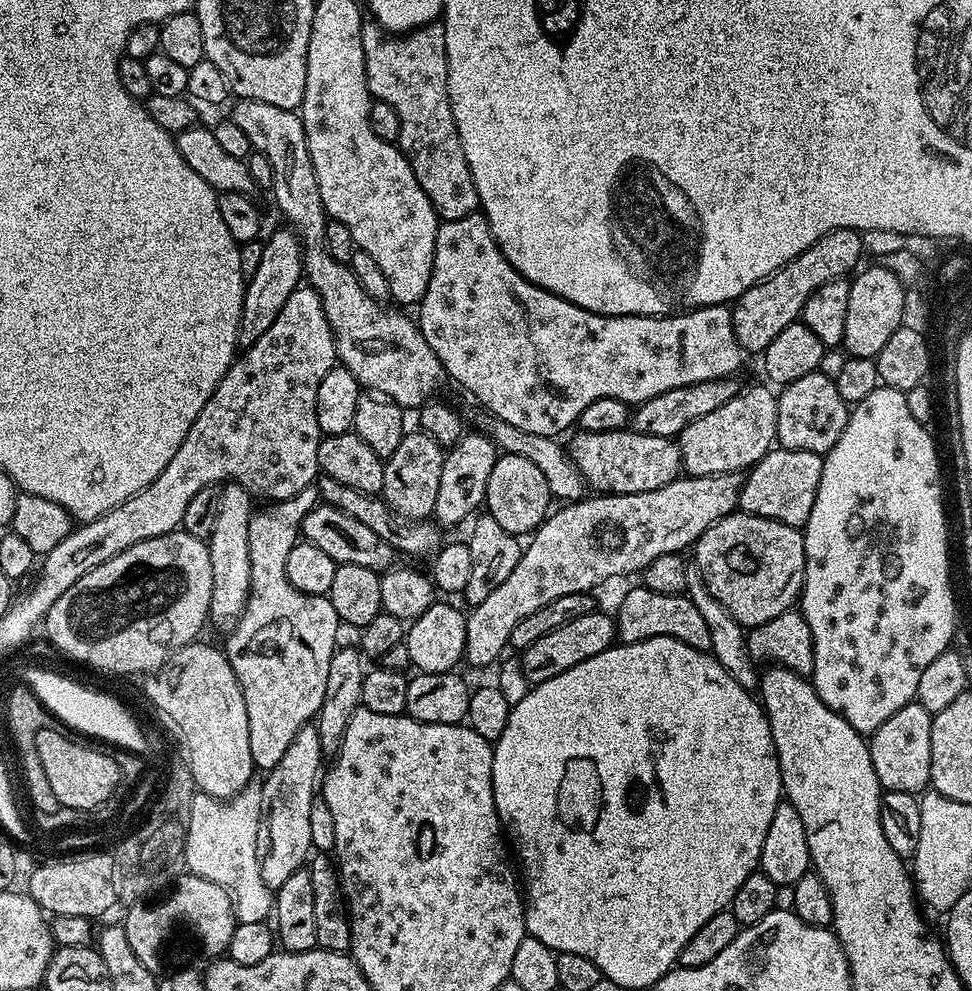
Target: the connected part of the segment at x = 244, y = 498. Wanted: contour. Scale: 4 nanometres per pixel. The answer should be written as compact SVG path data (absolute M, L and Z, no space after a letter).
M225 483L220 488L218 519L214 522L214 534L206 541L210 554L210 610L211 627L231 630L240 621L240 615L250 594L250 518L254 511L254 497L241 484Z

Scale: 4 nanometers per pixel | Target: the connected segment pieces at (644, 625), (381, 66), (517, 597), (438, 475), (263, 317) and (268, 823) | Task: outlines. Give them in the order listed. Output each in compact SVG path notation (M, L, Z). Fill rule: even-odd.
M637 586L621 598L620 609L614 612L614 619L619 643L633 644L650 638L673 636L678 642L686 642L686 646L694 646L694 650L711 653L710 629L706 627L698 606L694 606L687 595L658 594L649 588Z
M375 22L365 23L362 30L362 50L366 54L366 78L373 101L381 100L398 113L400 138L398 147L414 170L418 186L430 198L437 217L441 221L466 218L480 206L478 190L472 181L466 154L462 154L462 142L458 138L458 126L452 121L452 107L448 101L448 59L446 58L446 34L443 23L433 22L412 32L393 34L385 32Z
M739 472L714 474L713 476L681 475L680 479L662 486L658 490L639 492L638 494L592 494L583 500L574 500L557 507L548 519L540 523L540 527L531 533L530 539L523 545L520 561L514 570L510 570L510 578L498 586L498 590L482 602L475 605L467 613L466 650L464 660L476 668L484 668L492 664L504 648L509 647L508 639L514 626L526 618L526 614L534 614L534 610L542 610L546 602L554 602L554 598L562 598L562 594L591 593L595 584L604 584L615 576L628 576L631 572L643 573L654 558L662 558L662 554L683 553L684 548L691 549L696 539L714 522L726 518L737 511L740 502L740 485L742 476Z
M419 430L405 431L402 442L398 442L398 450L384 460L384 490L382 499L388 503L393 512L397 512L406 520L428 520L434 513L434 502L438 502L438 485L442 478L442 462L445 449L434 438L430 438Z
M283 226L272 237L264 240L262 259L258 262L258 271L247 277L244 286L244 301L242 302L242 318L240 319L239 347L250 347L266 330L270 330L274 318L282 306L286 306L286 298L298 287L301 287L304 276L304 254L300 247L300 237L291 227Z
M315 723L302 726L298 734L294 734L294 742L286 754L282 754L278 766L274 766L262 780L262 802L264 814L260 825L260 843L258 855L262 882L273 890L281 888L300 868L305 867L308 852L313 851L310 842L310 804L318 795L318 781L322 776L320 763L326 757L322 750L320 735Z

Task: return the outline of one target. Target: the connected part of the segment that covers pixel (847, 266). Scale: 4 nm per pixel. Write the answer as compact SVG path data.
M835 228L826 234L810 250L798 254L786 266L782 266L772 276L760 280L750 290L746 290L731 305L732 325L741 349L745 353L763 354L766 346L786 330L786 326L797 323L801 319L808 296L831 280L845 279L857 271L856 263L864 252L861 233L854 228Z

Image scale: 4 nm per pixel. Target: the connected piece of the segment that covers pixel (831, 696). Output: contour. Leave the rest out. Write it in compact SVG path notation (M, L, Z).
M881 386L874 390L874 394L862 398L862 402L855 404L849 411L846 430L842 430L842 438L838 438L838 442L834 442L834 446L824 456L822 482L818 482L818 498L814 498L814 510L810 510L810 518L802 529L806 570L804 571L804 590L800 593L798 608L804 613L806 622L810 625L810 634L814 638L814 670L810 679L816 688L818 698L822 698L822 702L826 702L826 706L830 706L830 710L834 710L839 716L846 718L846 722L850 722L850 726L854 726L854 730L858 730L862 734L876 732L878 726L882 726L882 722L886 722L886 718L890 718L890 714L898 714L898 710L902 710L902 706L915 701L918 682L922 679L922 673L926 671L926 666L930 666L930 662L934 662L934 658L938 658L938 654L949 651L951 644L948 643L951 642L952 635L956 632L956 600L952 597L952 580L948 577L948 520L944 517L944 488L940 485L940 456L936 453L936 444L932 441L932 436L928 431L929 429L925 425L918 422L918 418L914 418L914 414L910 414L910 406L906 406L904 393L899 392L897 388Z

